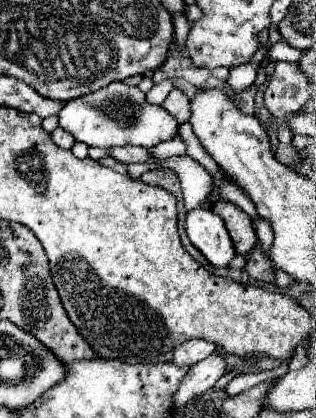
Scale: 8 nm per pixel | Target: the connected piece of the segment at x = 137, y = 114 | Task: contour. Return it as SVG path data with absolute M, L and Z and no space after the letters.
M114 81L98 93L90 93L80 99L70 99L58 113L60 127L68 129L76 141L88 147L114 147L136 145L152 149L154 145L174 139L178 135L178 121L160 105L150 105L138 87Z

